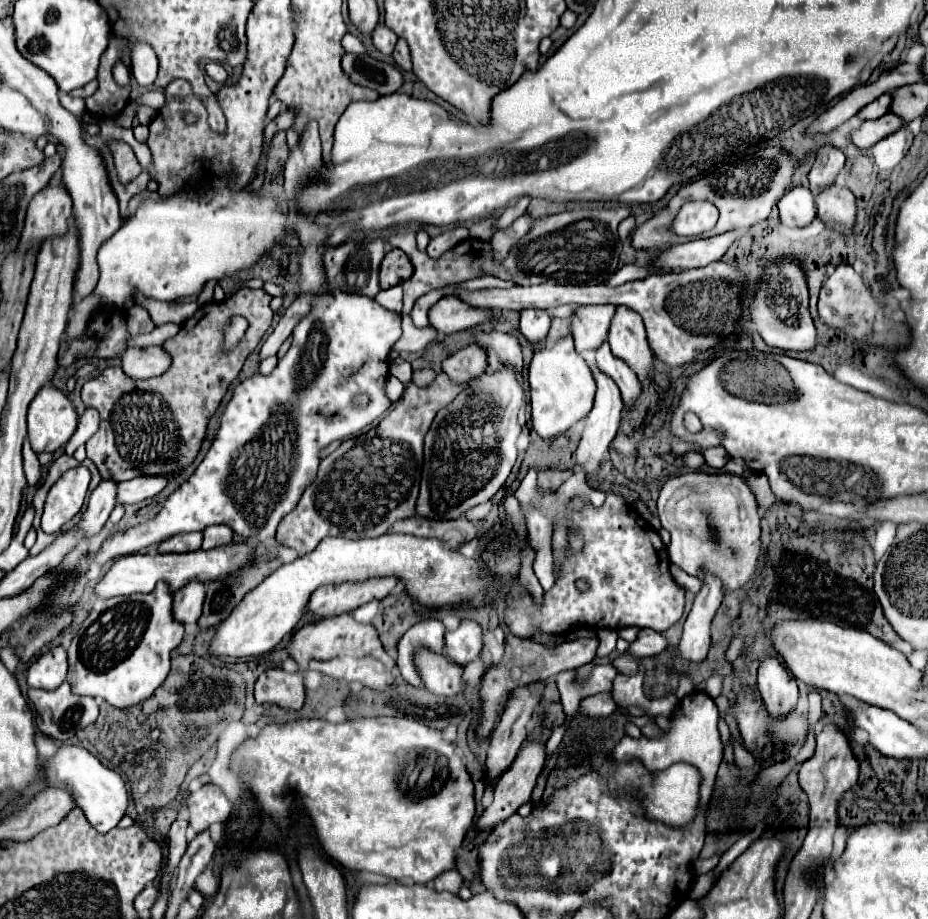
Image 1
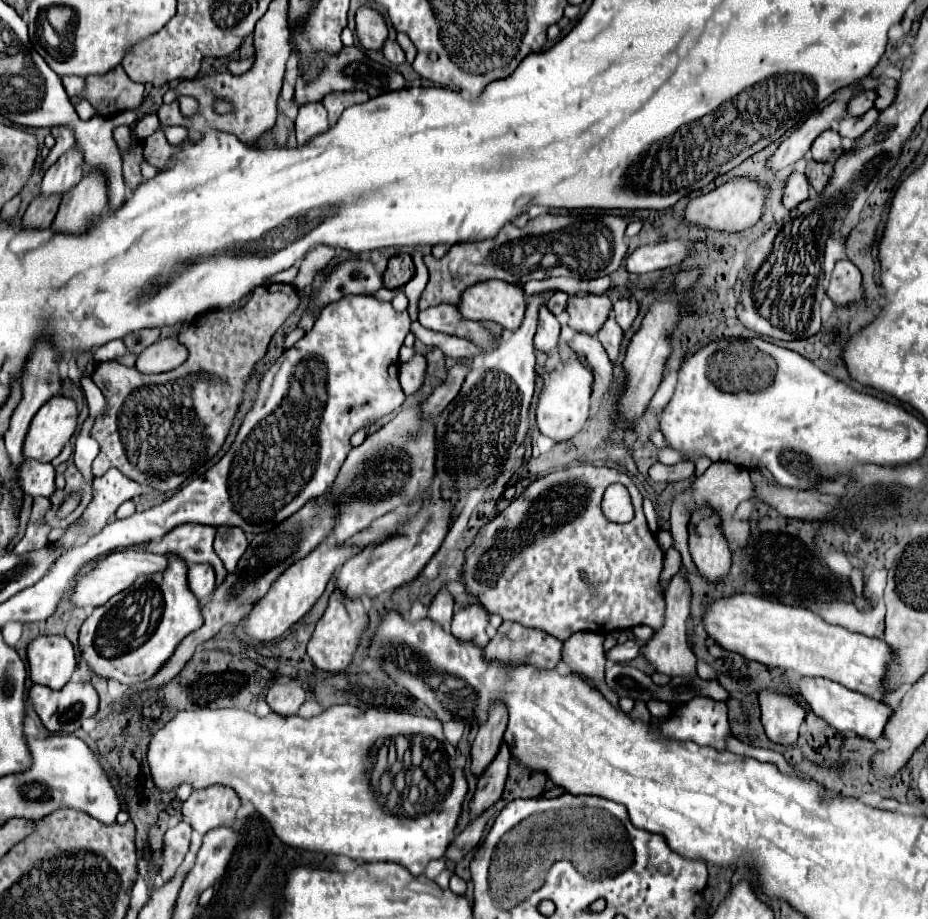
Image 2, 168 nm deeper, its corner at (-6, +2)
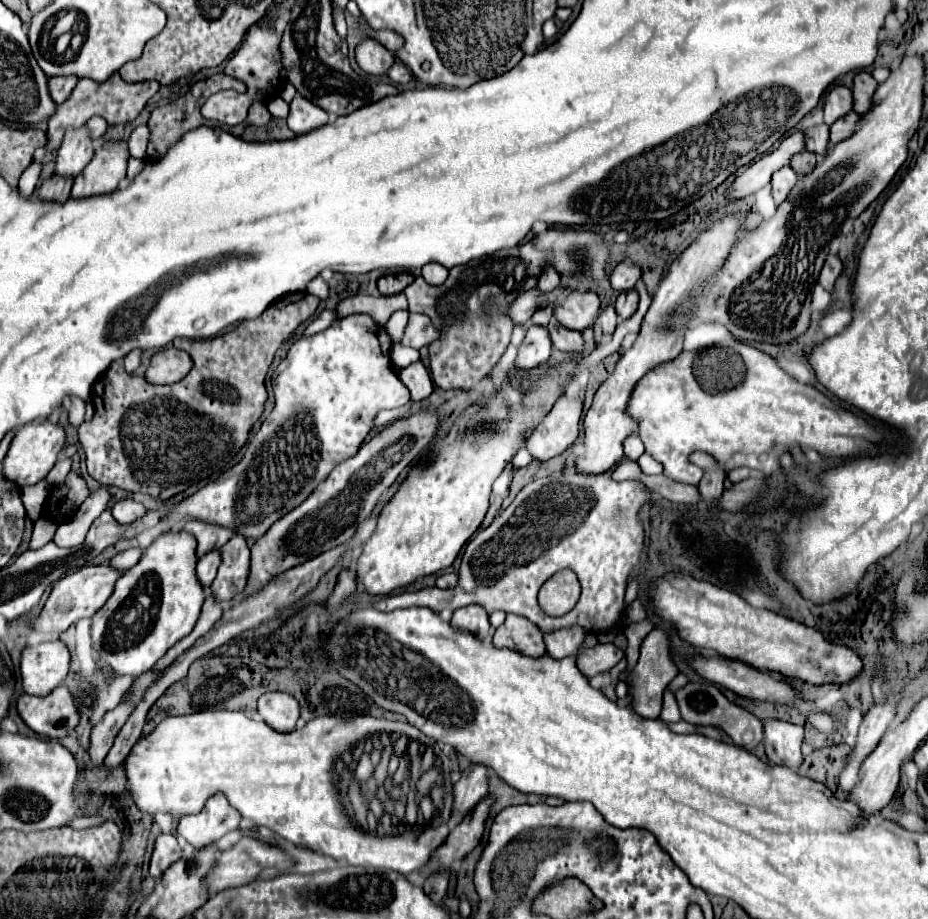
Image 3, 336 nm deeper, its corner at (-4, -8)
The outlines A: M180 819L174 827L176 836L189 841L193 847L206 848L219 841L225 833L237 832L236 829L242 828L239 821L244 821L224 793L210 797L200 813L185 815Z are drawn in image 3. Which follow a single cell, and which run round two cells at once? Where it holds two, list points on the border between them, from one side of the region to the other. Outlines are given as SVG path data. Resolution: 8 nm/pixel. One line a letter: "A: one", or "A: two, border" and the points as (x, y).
A: one

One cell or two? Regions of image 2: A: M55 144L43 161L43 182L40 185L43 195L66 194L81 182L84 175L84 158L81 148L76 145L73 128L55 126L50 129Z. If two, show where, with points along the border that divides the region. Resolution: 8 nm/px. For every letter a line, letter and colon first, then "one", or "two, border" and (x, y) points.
A: two, border (75, 144), (59, 158), (43, 171)

